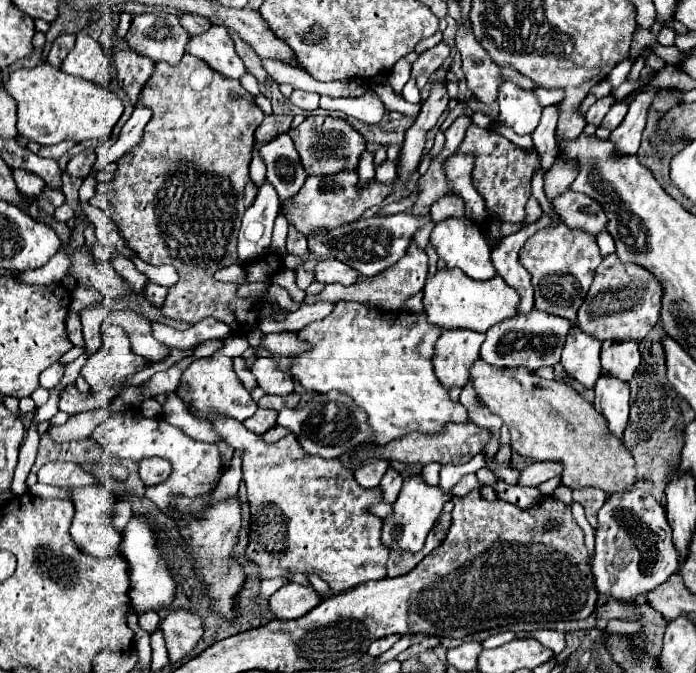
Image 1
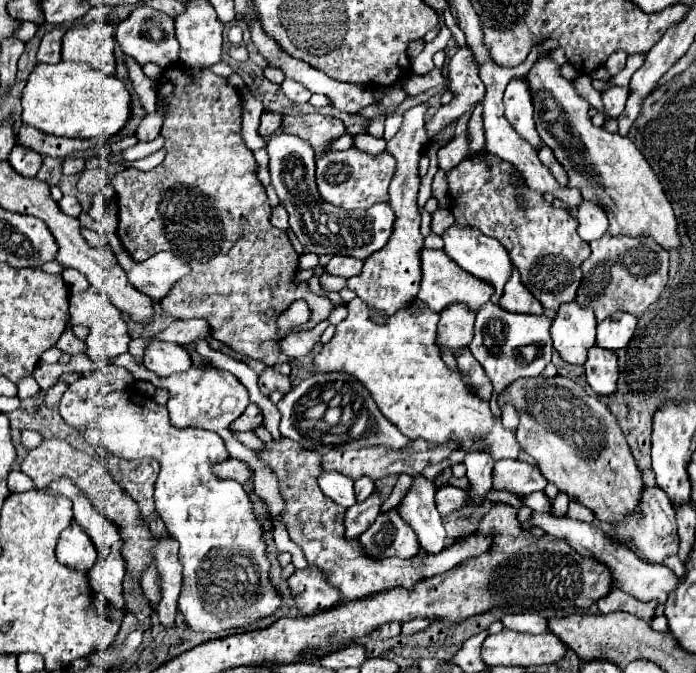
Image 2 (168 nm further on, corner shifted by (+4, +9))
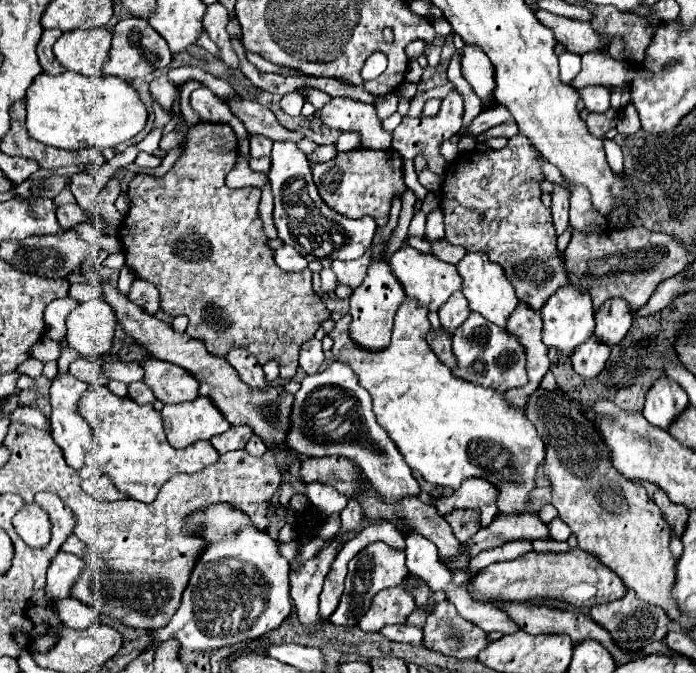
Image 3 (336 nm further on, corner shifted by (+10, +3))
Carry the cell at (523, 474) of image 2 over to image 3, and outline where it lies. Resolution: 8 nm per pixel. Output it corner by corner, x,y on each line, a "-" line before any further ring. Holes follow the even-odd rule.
466,478
466,482
462,482
452,496
438,500
434,506
442,516
456,508
478,508
482,514
482,526
488,526
498,514
496,500
498,492
490,486
490,482
482,478

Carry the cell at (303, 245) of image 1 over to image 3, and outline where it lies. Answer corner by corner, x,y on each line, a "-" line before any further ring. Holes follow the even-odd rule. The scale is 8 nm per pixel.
266,184
262,190
262,200
260,200
260,220
262,220
262,230
266,234
266,238
276,238
276,230
274,230
274,218
272,218
272,194
270,194
270,186

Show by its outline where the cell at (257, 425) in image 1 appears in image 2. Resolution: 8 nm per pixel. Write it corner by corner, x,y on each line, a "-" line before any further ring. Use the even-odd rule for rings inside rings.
248,404
244,414
238,416
232,422
230,430
234,430
234,432
248,432
248,430
256,430
260,424
262,424
262,414
260,414
258,406
256,404

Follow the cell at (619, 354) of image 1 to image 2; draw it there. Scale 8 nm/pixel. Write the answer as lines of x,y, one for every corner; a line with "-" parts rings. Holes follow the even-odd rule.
618,312
598,322
596,344
610,350
620,350
630,342
634,330
636,330
636,316
628,312

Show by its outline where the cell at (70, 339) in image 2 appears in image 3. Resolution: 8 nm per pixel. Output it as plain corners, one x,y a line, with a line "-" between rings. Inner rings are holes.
76,358
70,364
70,374
82,382
88,382
92,388
106,386
106,382
108,382
106,376
100,372
100,366
94,364
92,360
86,360
86,358

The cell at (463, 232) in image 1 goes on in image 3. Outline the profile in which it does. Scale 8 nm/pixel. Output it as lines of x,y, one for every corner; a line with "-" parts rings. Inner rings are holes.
466,252
466,256
456,264
456,268
464,280
462,294
466,296
470,310
480,312
486,320
504,328
506,318
512,314
512,310
518,304
518,298
514,294
510,280
504,276
502,266
498,266
496,262
490,262
490,258
486,258
486,254
482,254
482,252

